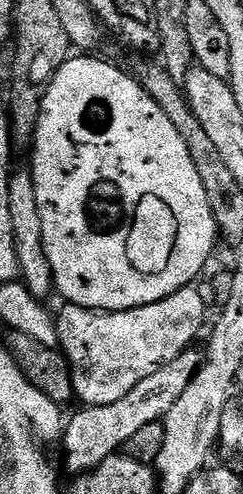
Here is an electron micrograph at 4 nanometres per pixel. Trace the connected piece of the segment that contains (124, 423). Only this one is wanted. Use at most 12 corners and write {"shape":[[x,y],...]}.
{"shape":[[188,349],[121,400],[72,415],[62,438],[71,475],[115,457],[163,421],[203,355]]}

